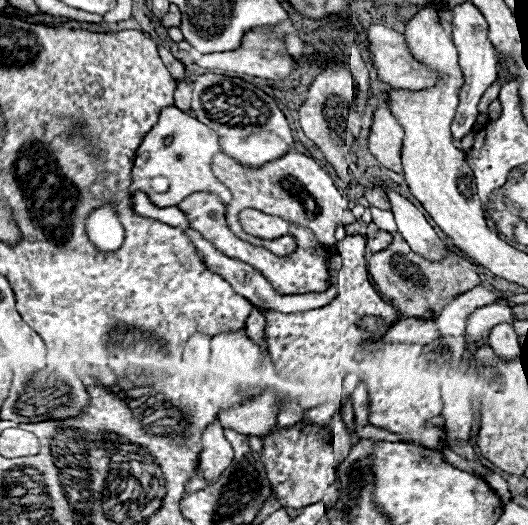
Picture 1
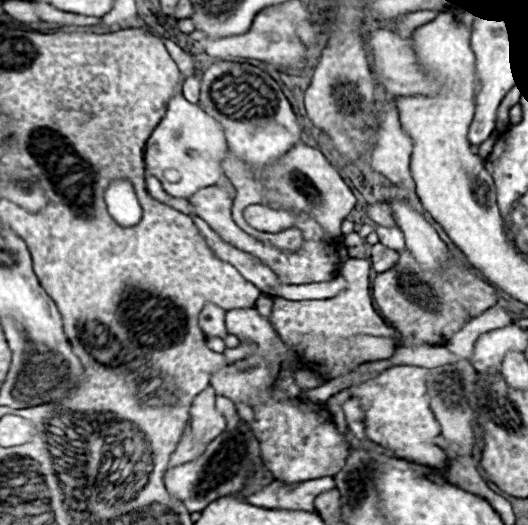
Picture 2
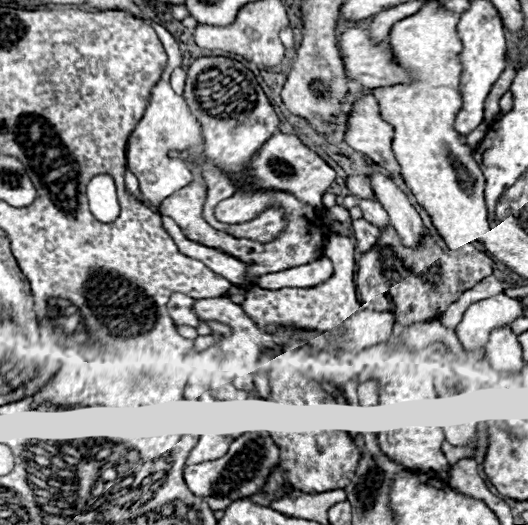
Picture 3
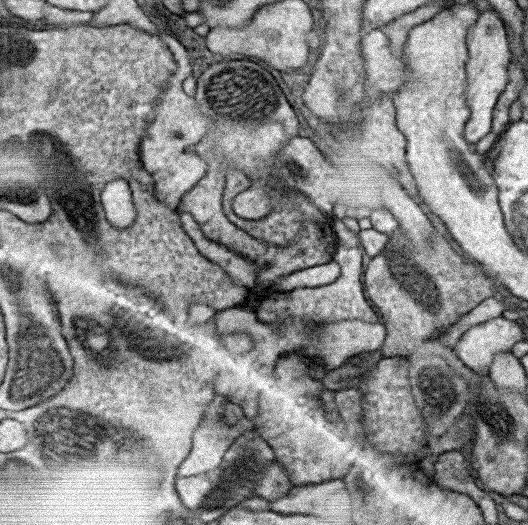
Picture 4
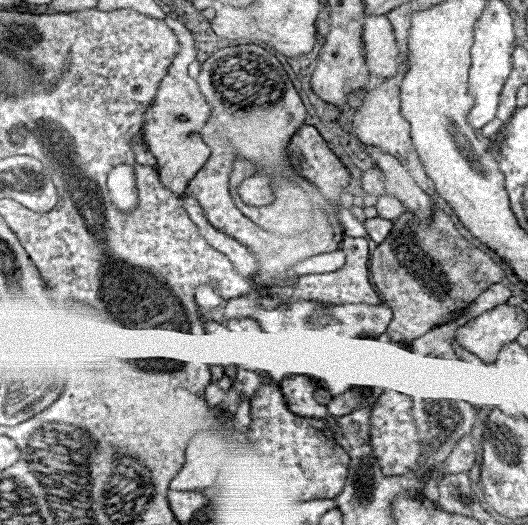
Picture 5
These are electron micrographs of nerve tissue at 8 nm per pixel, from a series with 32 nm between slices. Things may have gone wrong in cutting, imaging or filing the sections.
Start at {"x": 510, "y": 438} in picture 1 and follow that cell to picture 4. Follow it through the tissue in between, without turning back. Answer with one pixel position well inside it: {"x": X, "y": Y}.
{"x": 505, "y": 421}

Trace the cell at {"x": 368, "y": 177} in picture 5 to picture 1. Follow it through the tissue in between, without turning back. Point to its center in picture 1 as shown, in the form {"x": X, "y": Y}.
{"x": 376, "y": 197}

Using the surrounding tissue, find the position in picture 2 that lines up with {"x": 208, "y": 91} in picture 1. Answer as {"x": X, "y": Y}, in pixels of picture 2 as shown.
{"x": 217, "y": 80}

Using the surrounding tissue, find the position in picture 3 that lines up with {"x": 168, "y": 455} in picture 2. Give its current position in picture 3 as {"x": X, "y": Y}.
{"x": 189, "y": 452}

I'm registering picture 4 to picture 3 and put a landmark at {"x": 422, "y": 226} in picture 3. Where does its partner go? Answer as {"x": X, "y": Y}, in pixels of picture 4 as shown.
{"x": 435, "y": 234}

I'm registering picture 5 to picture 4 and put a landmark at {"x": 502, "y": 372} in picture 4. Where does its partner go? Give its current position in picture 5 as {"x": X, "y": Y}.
{"x": 507, "y": 359}

